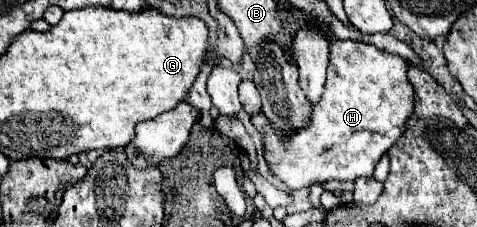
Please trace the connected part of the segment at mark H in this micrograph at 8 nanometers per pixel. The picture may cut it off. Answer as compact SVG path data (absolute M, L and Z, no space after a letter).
M333 40L331 42L331 62L327 70L327 84L319 104L313 106L311 126L291 134L287 140L279 140L271 130L263 114L255 114L251 124L265 136L265 158L275 176L285 180L291 190L299 190L309 184L325 184L329 180L357 180L361 176L373 176L375 164L381 156L403 136L405 122L413 112L413 88L407 78L409 60L383 52L373 44L355 40Z

